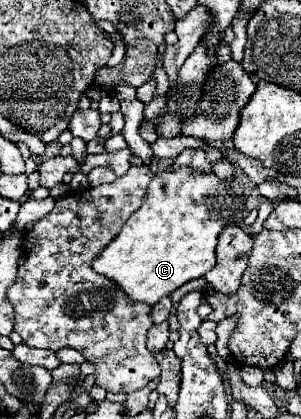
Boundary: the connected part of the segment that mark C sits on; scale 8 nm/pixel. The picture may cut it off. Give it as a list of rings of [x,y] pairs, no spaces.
[[[187,166],[165,170],[151,180],[145,202],[125,222],[119,236],[93,260],[93,268],[115,280],[133,300],[153,306],[185,282],[215,268],[217,238],[225,226],[243,222],[247,214],[245,198],[253,194],[253,188],[253,182],[221,180],[215,174],[191,172]]]

